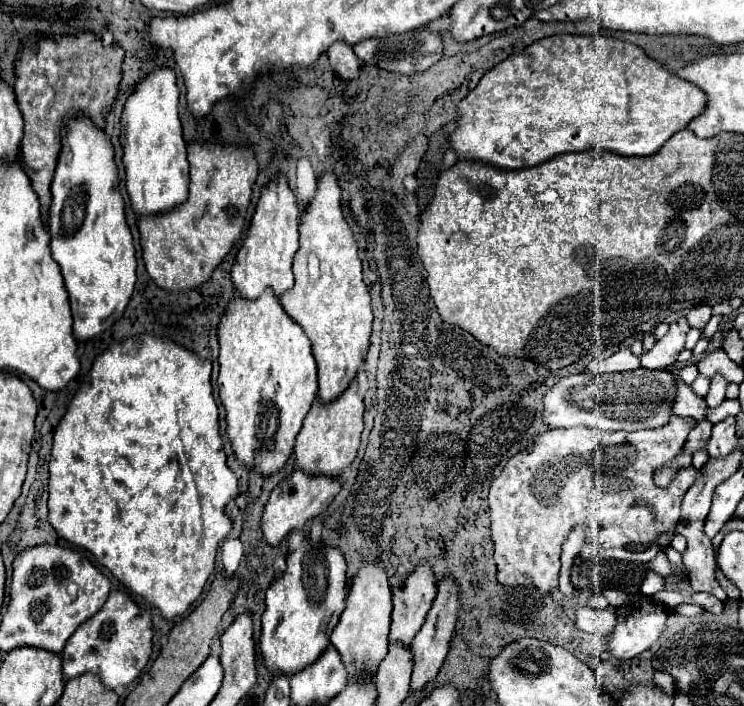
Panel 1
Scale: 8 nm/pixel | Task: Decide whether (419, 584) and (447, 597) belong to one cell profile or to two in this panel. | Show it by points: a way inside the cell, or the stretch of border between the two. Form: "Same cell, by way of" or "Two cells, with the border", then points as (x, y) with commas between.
Two cells, with the border (410, 646), (416, 633), (422, 628), (428, 611), (432, 608), (437, 595), (436, 586), (438, 583)

